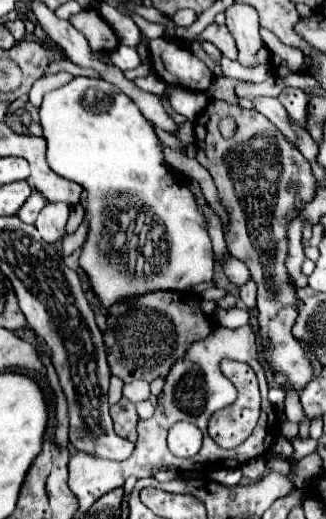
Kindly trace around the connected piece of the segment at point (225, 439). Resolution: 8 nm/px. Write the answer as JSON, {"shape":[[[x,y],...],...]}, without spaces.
{"shape":[[[222,360],[220,368],[222,368],[222,374],[236,386],[238,398],[236,398],[236,402],[232,406],[226,406],[224,410],[218,410],[216,416],[210,418],[210,422],[208,422],[208,434],[220,444],[220,448],[228,450],[228,448],[234,448],[234,446],[242,444],[242,440],[248,438],[250,432],[254,430],[258,414],[260,414],[260,392],[258,392],[256,374],[254,374],[254,370],[248,364],[234,362],[234,360]]]}

